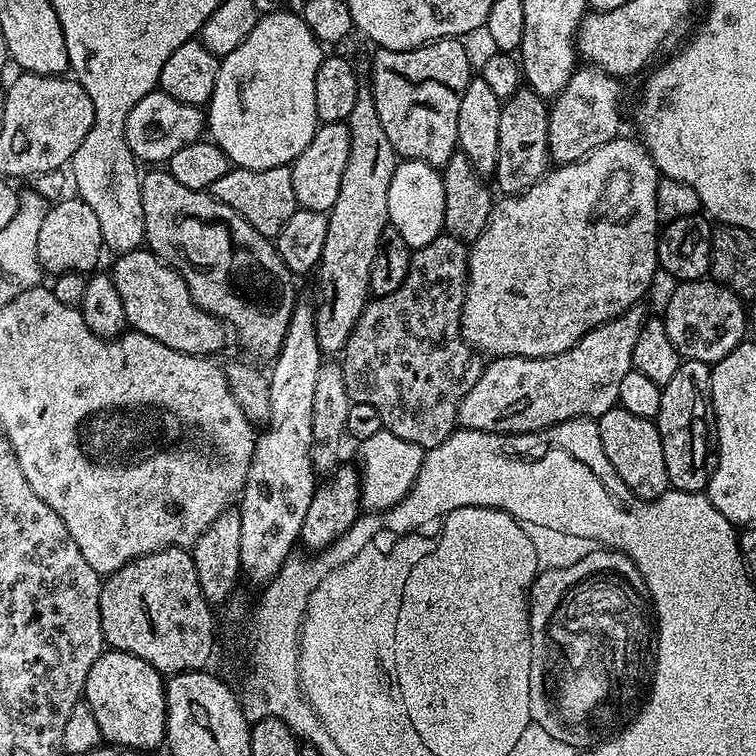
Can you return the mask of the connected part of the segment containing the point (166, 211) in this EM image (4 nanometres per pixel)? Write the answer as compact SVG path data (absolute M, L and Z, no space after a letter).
M148 170L143 173L142 214L144 239L147 247L159 260L170 265L183 278L194 302L221 324L236 331L240 344L256 356L275 358L288 333L292 309L298 303L294 274L276 253L275 243L264 236L246 218L242 218L221 200L215 200L211 191L190 190L178 182L167 170Z

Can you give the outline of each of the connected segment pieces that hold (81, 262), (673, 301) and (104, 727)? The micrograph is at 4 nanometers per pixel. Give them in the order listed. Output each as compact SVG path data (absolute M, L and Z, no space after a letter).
M79 198L60 200L49 207L42 218L42 230L38 230L38 258L45 273L79 272L88 274L100 260L104 248L102 230L98 227L98 218L90 206Z
M711 278L686 280L675 287L662 313L666 334L670 334L674 350L678 350L680 357L685 360L697 360L709 366L726 358L726 354L733 352L745 339L745 301Z
M105 650L86 674L83 699L94 710L104 740L118 748L133 748L138 754L152 752L166 740L165 677L150 662L129 652Z

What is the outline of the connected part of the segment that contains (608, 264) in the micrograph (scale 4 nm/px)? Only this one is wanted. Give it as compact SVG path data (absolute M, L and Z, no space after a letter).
M615 138L588 156L569 164L553 167L534 186L530 186L517 196L505 195L492 205L492 213L486 222L486 230L468 249L468 285L464 295L464 305L460 315L460 333L464 340L477 353L489 357L498 356L557 356L570 350L589 330L622 315L627 308L637 307L640 299L648 292L652 279L658 273L656 263L656 238L658 235L658 209L656 206L656 185L658 173L652 156L639 139L622 140Z

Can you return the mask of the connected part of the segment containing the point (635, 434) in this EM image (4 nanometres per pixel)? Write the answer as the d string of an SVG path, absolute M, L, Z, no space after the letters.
M617 406L598 417L598 423L602 450L606 450L610 466L618 470L618 478L626 482L639 500L657 500L663 492L669 491L666 458L662 458L662 438L653 421L638 418L638 414L630 414L630 410Z

